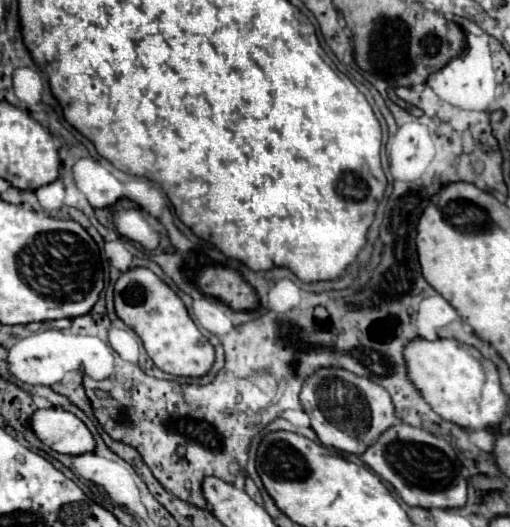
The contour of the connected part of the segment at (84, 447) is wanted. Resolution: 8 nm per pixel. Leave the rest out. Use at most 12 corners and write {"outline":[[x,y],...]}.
{"outline":[[62,408],[36,410],[30,426],[46,446],[96,450],[86,424]]}

